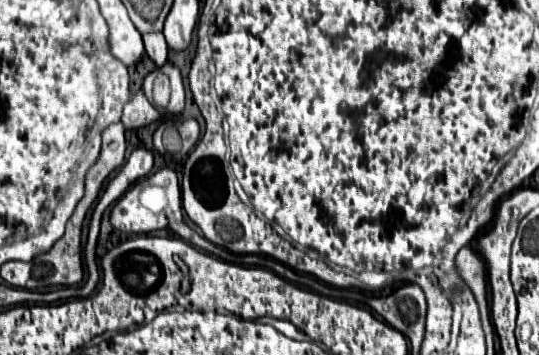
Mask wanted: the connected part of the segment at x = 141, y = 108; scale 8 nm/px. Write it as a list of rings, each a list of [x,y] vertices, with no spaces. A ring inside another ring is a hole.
[[[142,88],[134,90],[130,100],[124,104],[124,114],[122,114],[124,126],[126,128],[140,128],[140,126],[146,126],[154,120],[160,120],[160,112],[152,106],[152,102],[148,102]]]

